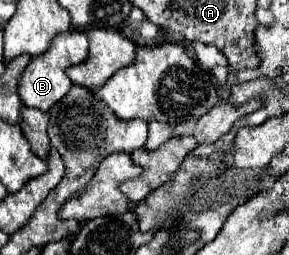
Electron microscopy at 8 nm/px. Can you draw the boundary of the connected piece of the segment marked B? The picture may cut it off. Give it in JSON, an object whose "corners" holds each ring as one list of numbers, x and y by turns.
{"corners":[[68,31,52,41,52,47,48,53,32,59,20,77,18,85,18,95,26,107,40,109,40,111,50,111,60,99,64,99,64,93,72,89,72,81,66,75,66,69,72,65,78,65,88,57,88,39,82,35,82,31]]}

